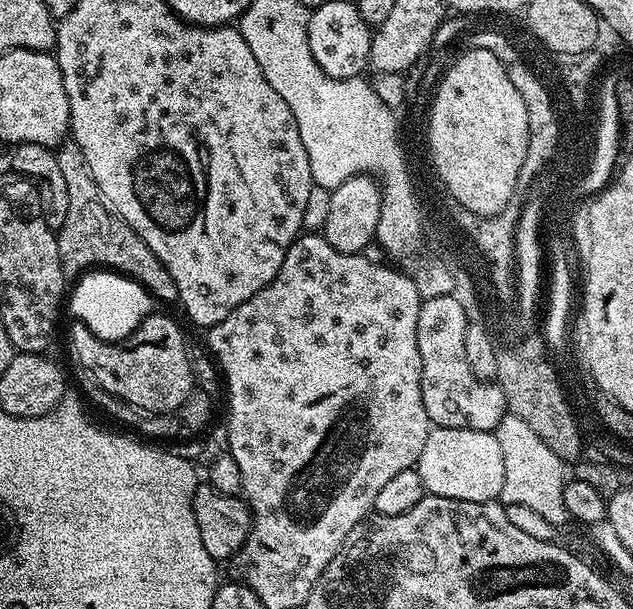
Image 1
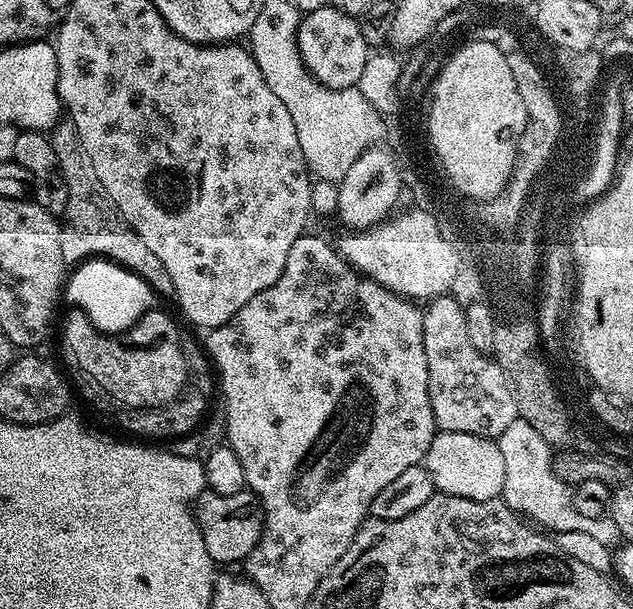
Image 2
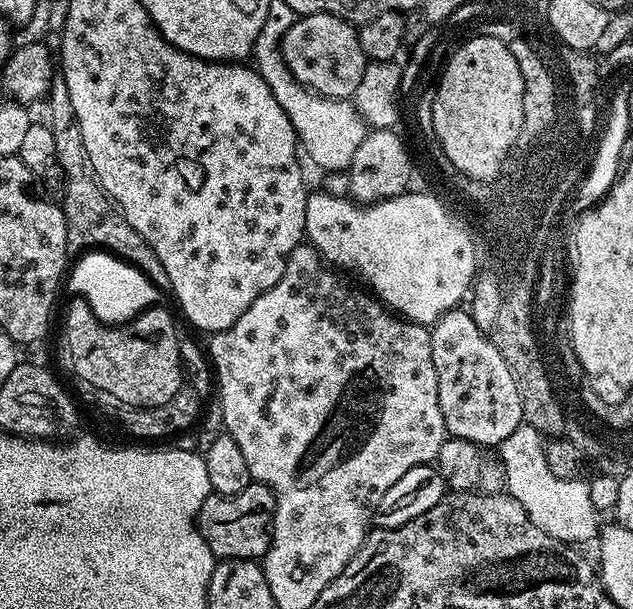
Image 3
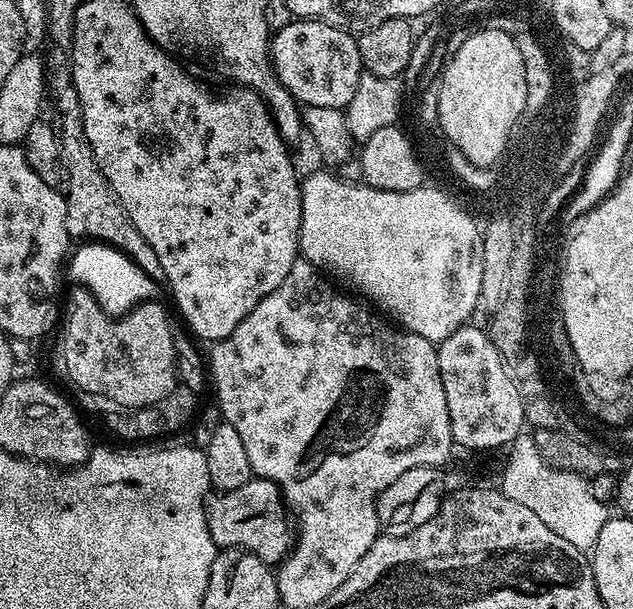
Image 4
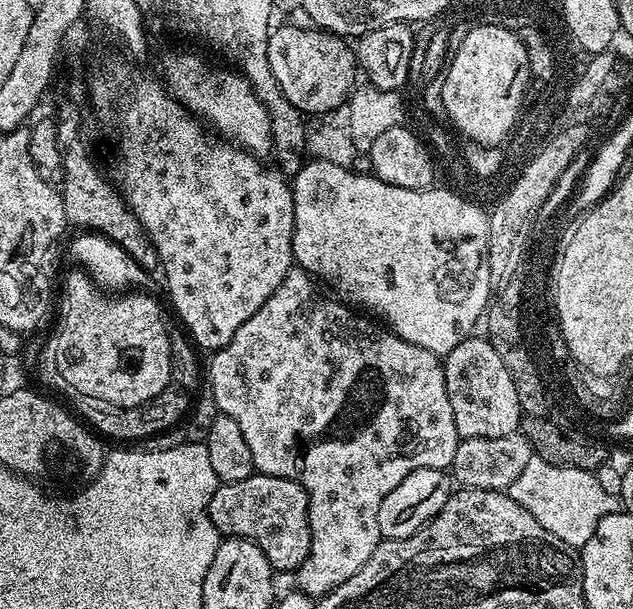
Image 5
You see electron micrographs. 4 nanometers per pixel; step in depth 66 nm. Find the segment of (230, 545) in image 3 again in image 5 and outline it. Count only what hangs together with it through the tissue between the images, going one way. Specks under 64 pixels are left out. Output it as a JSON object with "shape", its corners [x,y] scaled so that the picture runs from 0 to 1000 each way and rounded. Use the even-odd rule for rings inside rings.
{"shape":[[[400,778],[382,791],[348,795],[332,818],[329,849],[349,882],[389,883],[420,910],[438,941],[466,941],[490,910],[493,872],[487,856],[487,813],[469,788]]]}

